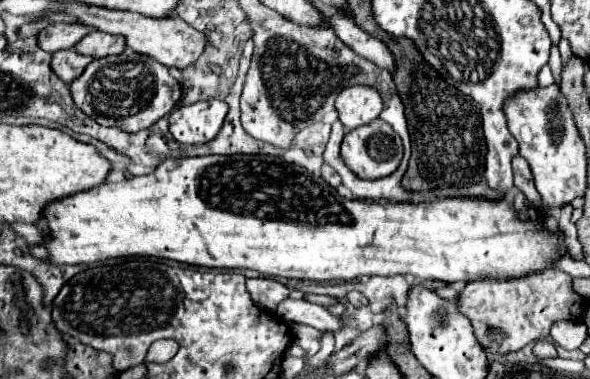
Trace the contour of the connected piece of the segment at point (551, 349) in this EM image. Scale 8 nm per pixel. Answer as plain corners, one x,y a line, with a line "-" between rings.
540,340
533,348
533,353
540,359
556,358
558,353
553,343

